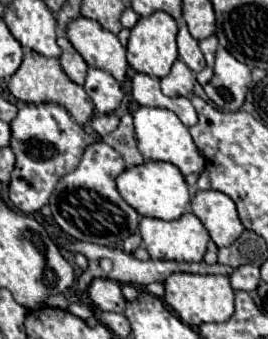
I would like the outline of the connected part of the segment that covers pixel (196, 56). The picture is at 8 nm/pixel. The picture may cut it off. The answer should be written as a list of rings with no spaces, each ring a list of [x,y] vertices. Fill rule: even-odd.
[[[181,25],[181,27],[179,27],[177,47],[179,47],[179,59],[185,61],[191,71],[199,73],[201,69],[205,69],[203,53],[201,53],[201,49],[199,49],[199,45],[197,45],[197,39],[191,37],[187,25]]]

